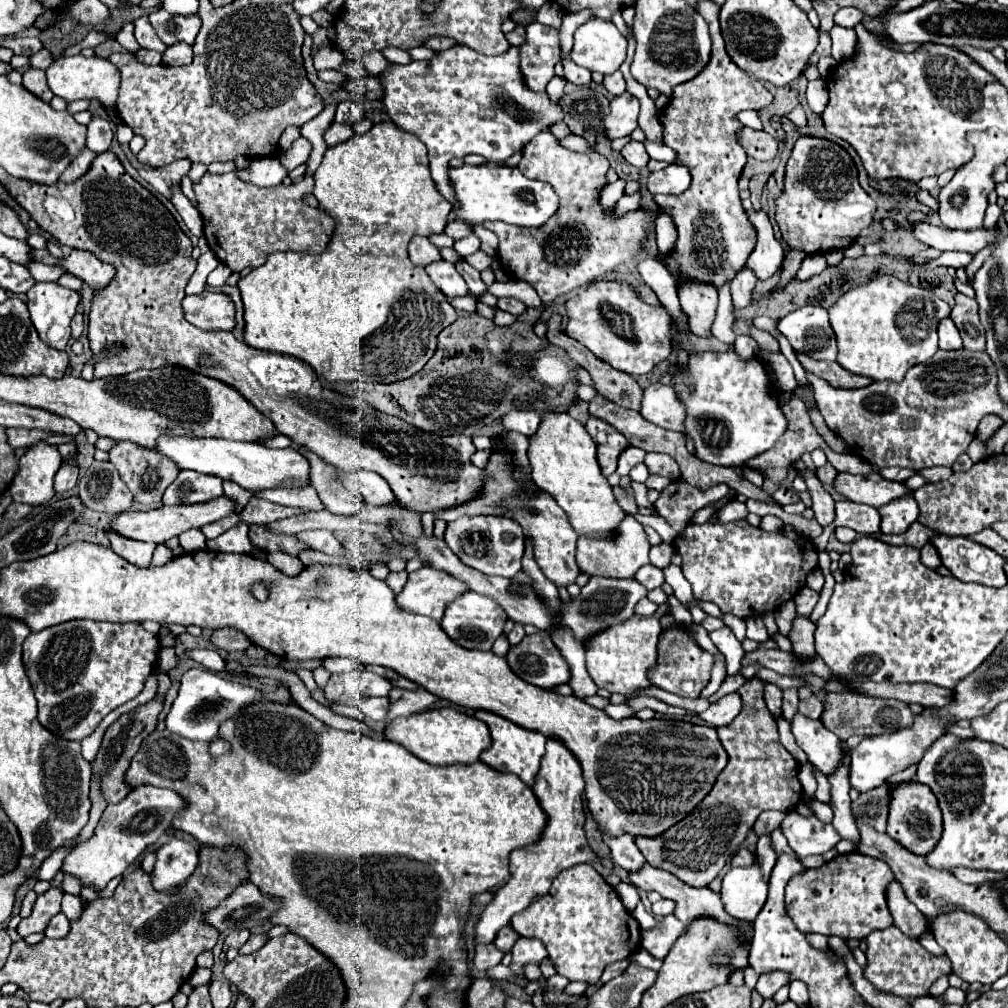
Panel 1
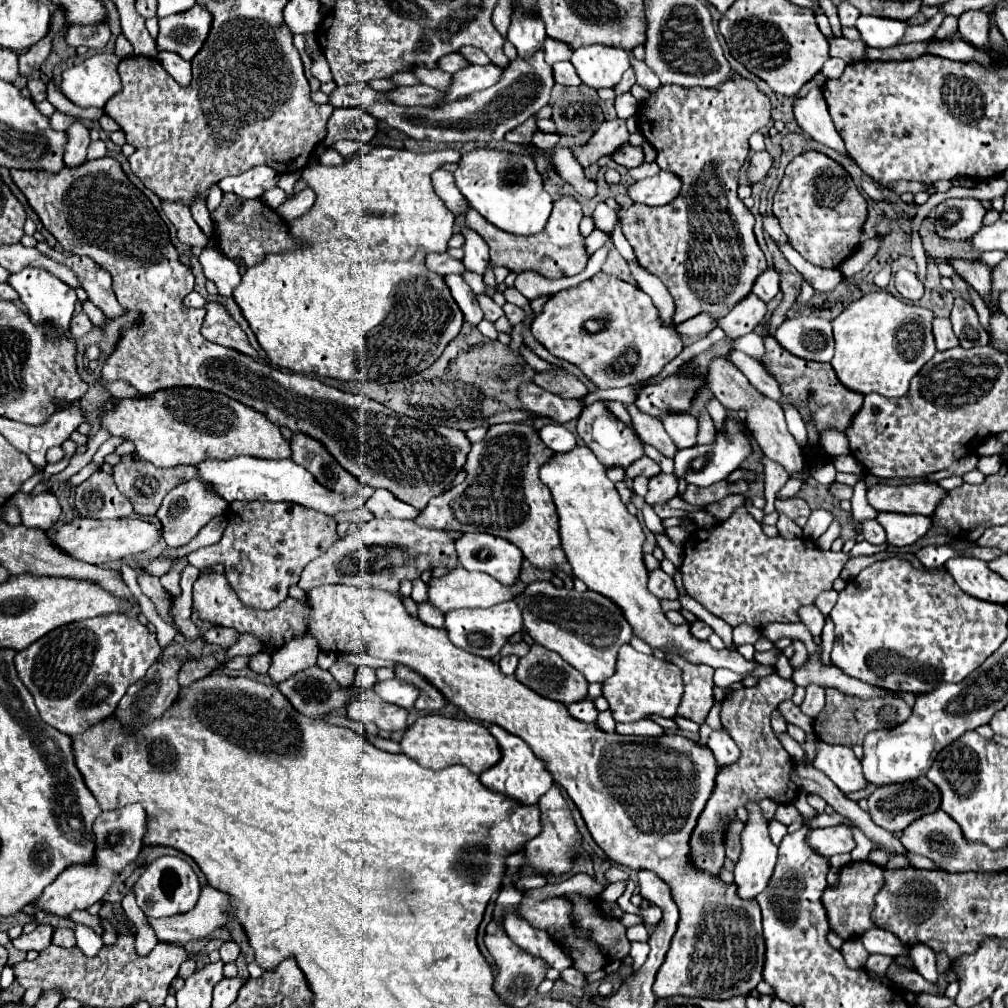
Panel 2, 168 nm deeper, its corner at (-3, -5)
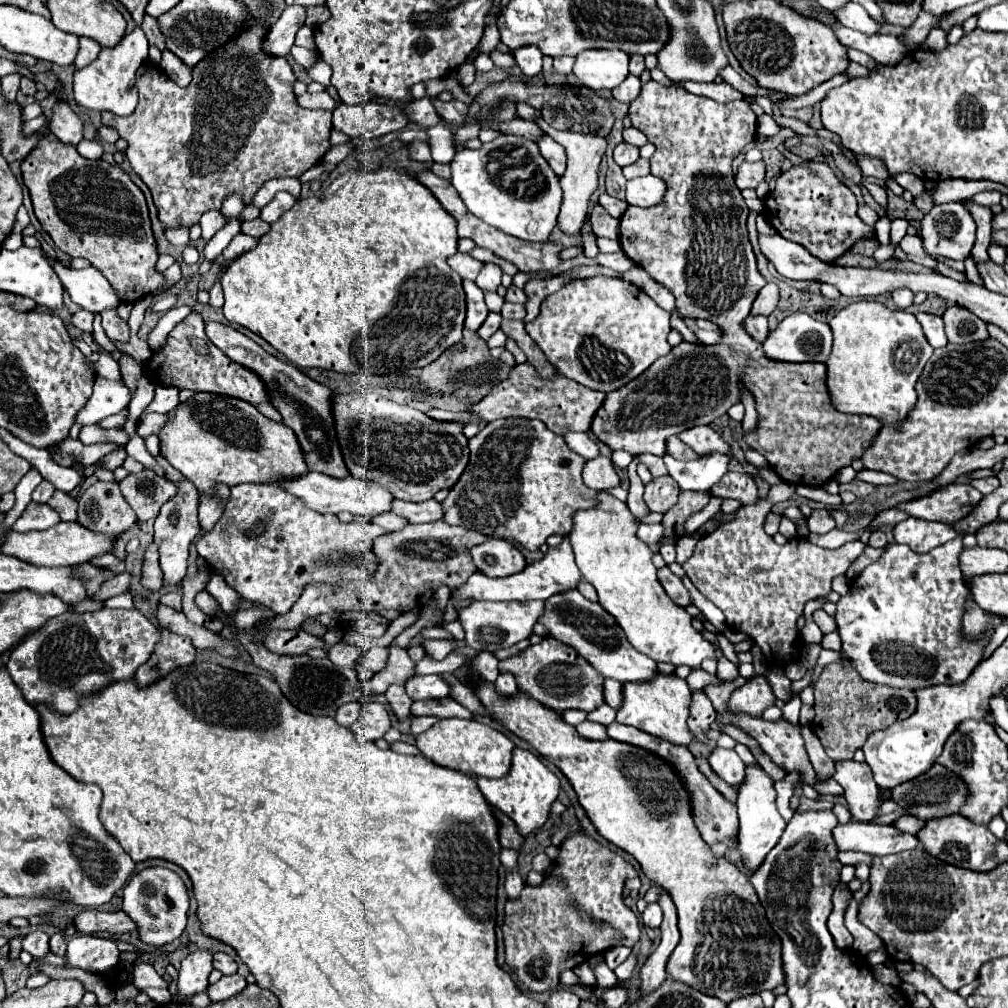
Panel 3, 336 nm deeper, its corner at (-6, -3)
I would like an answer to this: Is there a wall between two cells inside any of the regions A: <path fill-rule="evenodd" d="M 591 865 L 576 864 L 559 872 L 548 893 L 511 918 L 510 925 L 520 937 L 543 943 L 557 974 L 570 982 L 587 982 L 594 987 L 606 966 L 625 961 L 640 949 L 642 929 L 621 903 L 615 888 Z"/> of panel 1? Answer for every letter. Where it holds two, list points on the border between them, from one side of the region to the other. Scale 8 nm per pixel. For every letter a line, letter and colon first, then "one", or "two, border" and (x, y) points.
A: one

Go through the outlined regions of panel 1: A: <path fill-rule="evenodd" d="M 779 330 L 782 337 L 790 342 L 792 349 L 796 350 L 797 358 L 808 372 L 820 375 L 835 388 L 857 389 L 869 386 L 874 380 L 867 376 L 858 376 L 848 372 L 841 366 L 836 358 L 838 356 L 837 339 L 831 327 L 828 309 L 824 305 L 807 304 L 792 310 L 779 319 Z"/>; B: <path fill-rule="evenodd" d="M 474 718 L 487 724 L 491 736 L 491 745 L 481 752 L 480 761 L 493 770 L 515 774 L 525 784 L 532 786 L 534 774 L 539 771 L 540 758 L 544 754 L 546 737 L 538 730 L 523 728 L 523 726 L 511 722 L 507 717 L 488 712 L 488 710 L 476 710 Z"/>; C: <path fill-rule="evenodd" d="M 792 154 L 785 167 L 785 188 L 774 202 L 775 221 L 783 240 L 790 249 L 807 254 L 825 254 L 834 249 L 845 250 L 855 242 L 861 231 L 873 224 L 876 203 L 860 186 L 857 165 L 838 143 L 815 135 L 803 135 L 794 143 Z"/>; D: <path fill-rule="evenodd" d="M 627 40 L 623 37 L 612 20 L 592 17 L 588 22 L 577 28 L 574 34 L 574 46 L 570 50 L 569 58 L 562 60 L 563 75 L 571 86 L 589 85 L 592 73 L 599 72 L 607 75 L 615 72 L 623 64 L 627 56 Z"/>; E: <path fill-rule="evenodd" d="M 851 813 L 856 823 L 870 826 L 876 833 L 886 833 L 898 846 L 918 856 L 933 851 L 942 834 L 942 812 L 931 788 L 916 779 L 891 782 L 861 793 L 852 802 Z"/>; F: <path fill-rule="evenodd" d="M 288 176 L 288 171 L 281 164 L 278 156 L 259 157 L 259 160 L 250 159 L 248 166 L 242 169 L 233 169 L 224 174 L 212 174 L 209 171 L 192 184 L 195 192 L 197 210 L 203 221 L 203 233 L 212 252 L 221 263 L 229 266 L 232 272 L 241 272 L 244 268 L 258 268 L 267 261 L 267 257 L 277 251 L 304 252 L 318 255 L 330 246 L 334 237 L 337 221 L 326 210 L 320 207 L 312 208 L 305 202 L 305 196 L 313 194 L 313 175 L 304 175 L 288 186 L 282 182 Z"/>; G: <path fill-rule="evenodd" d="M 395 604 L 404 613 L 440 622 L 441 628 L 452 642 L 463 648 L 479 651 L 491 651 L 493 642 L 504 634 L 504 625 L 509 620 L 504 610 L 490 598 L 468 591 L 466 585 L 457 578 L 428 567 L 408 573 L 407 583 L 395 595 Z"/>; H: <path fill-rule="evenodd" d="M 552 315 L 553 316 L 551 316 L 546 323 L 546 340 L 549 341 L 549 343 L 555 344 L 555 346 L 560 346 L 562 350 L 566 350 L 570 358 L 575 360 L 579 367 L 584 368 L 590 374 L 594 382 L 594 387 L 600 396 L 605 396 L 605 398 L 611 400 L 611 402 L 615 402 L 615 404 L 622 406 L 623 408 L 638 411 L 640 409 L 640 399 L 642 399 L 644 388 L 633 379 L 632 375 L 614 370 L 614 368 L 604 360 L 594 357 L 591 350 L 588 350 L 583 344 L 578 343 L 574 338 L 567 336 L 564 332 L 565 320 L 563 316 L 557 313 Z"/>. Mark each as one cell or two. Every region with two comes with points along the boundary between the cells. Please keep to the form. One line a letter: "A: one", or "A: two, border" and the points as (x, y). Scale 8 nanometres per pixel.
A: two, border (796, 353), (800, 352), (819, 360), (835, 361)
B: one
C: one
D: two, border (568, 58), (580, 65), (592, 72)
E: two, border (887, 784), (887, 808), (886, 832)
F: two, border (237, 170), (237, 174), (242, 179), (257, 185), (270, 186), (281, 184)
G: two, border (466, 589), (445, 606), (440, 621)
H: one

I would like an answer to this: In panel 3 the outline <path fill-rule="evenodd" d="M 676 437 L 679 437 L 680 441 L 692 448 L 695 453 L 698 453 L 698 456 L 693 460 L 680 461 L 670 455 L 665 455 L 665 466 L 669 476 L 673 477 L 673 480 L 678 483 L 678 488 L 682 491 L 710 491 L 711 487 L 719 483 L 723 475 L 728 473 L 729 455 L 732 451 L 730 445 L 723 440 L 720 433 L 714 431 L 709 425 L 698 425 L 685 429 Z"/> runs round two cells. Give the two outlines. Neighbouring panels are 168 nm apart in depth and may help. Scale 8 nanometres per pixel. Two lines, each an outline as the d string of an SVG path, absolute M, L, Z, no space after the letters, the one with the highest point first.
M698 425L685 429L678 433L680 441L692 448L695 453L705 455L713 453L723 453L730 455L732 451L730 445L725 442L720 433L714 431L709 425Z
M723 453L698 454L696 459L680 461L665 455L665 466L682 491L710 491L729 469L729 455Z

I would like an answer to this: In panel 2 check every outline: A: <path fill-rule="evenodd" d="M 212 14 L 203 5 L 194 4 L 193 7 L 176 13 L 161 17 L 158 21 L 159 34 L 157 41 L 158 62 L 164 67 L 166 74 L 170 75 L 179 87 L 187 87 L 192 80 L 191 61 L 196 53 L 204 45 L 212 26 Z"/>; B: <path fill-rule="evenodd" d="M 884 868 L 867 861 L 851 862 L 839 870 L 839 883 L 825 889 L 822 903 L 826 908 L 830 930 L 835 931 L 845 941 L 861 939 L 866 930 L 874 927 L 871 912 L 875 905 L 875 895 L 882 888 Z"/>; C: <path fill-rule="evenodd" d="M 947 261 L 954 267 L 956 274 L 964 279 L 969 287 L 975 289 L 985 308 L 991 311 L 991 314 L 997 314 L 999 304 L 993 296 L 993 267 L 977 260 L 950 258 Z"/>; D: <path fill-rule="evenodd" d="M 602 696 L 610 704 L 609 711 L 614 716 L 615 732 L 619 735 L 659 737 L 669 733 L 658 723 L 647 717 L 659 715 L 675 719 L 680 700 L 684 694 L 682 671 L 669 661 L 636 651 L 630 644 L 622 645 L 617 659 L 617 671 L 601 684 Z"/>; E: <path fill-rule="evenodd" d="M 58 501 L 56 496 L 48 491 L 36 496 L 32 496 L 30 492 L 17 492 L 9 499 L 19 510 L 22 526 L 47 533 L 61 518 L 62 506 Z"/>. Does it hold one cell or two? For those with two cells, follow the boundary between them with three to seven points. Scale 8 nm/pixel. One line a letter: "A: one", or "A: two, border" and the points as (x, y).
A: two, border (159, 50), (170, 50), (190, 62)
B: one
C: one
D: two, border (647, 718), (641, 718), (632, 722), (616, 722)
E: one

